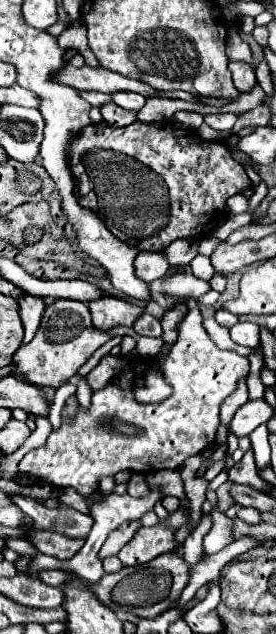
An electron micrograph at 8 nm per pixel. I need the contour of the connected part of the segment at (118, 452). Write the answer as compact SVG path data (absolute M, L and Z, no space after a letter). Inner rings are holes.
M184 299L184 301L188 303L188 315L178 327L178 341L170 345L170 349L164 349L164 353L160 353L158 359L140 359L138 363L134 363L132 387L120 387L116 379L112 379L108 381L106 387L94 391L92 403L88 409L78 405L74 417L62 417L60 429L58 431L54 429L42 447L32 449L30 453L22 457L20 471L36 473L36 475L48 473L50 485L74 487L82 497L88 497L98 491L100 479L106 475L116 475L118 471L124 471L124 469L134 473L178 469L182 467L186 457L196 455L214 443L216 429L220 425L220 405L224 403L228 395L234 393L238 379L250 373L250 363L248 363L248 357L242 357L234 351L218 349L218 345L208 337L208 333L202 327L202 317L200 317L196 299ZM152 369L162 373L162 377L172 387L172 395L160 403L144 405L134 399L134 393L138 387L144 387L144 377Z

